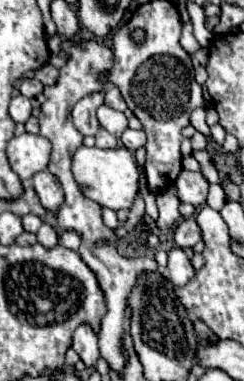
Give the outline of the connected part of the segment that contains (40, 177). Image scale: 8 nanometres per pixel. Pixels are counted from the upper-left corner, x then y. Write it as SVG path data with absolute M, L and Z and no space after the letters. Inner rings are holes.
M41 171L41 173L33 175L31 187L35 189L41 205L47 211L53 211L53 213L59 211L59 205L63 205L63 189L49 171Z

